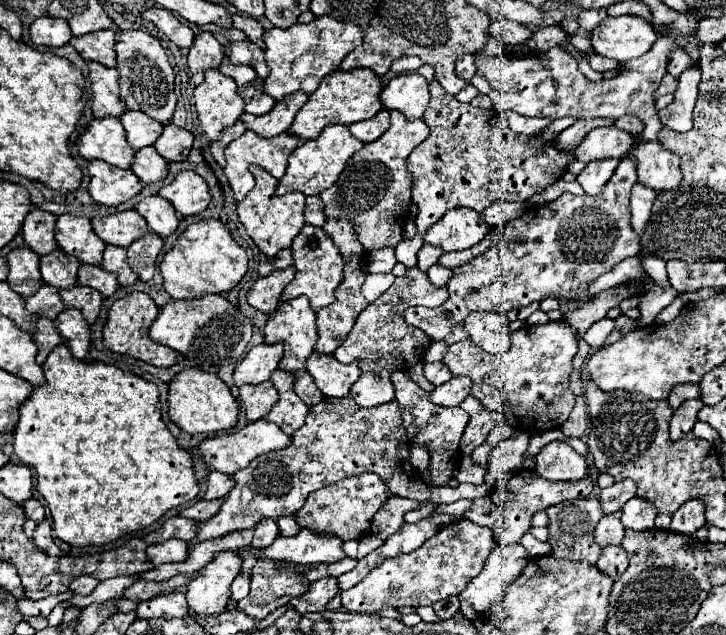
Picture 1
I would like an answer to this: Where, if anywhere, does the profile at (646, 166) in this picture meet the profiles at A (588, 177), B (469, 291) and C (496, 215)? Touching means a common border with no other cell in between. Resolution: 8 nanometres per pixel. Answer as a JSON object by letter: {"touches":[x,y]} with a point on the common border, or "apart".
{"A":"apart","B":{"touches":[636,166]},"C":"apart"}

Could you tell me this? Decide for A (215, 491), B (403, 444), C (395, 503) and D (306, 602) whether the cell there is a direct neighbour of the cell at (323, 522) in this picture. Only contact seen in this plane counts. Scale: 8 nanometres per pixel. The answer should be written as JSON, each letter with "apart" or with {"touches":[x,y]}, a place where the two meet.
{"A":"apart","B":{"touches":[343,478]},"C":{"touches":[376,513]},"D":"apart"}

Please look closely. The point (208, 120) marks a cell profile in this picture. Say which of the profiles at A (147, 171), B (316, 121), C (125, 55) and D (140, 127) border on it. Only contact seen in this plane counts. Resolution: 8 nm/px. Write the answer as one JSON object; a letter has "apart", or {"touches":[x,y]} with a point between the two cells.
{"A":"apart","B":"apart","C":"apart","D":"apart"}

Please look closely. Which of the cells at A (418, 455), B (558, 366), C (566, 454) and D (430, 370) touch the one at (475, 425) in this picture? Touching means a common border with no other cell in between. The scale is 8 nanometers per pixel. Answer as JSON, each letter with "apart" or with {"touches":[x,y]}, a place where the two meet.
{"A":"apart","B":{"touches":[488,409]},"C":"apart","D":"apart"}

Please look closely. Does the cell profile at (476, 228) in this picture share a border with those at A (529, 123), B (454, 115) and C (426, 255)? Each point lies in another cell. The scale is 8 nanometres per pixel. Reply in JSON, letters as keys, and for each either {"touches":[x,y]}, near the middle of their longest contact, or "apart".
{"A":"apart","B":{"touches":[444,214]},"C":{"touches":[434,246]}}

